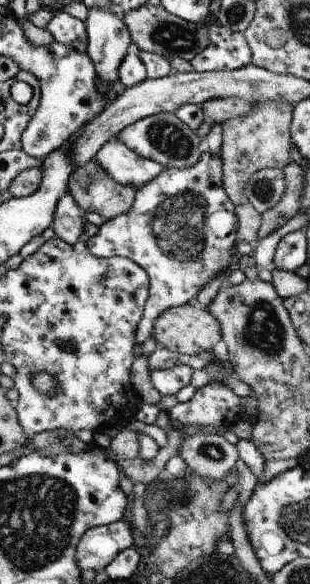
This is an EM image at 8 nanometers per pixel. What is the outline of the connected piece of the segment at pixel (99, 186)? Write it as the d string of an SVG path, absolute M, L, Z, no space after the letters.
M97 157L76 168L68 178L68 192L85 212L97 213L106 221L128 212L136 201L136 188L117 183Z

